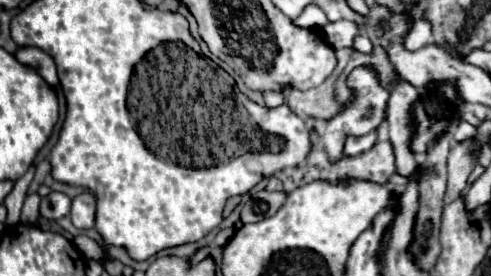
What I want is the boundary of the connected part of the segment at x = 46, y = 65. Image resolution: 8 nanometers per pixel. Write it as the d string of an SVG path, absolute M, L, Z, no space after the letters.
M20 48L16 52L16 58L24 66L32 66L50 86L58 86L58 74L56 74L56 64L54 60L42 52L40 48Z

